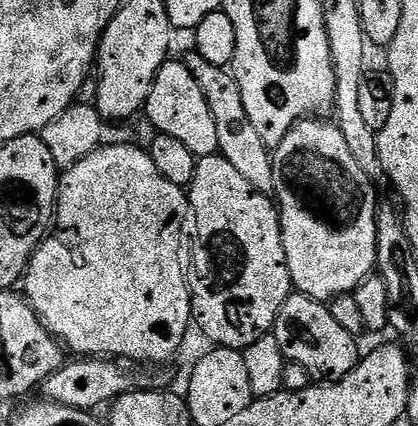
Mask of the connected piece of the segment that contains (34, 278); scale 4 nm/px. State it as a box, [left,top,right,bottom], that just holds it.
[21,143,193,366]

